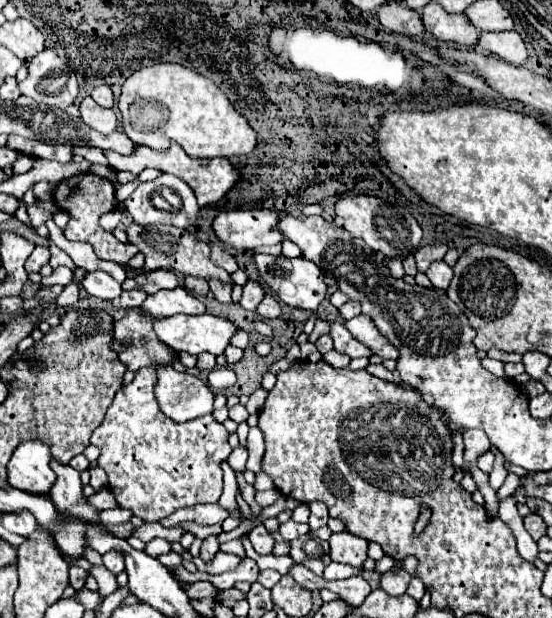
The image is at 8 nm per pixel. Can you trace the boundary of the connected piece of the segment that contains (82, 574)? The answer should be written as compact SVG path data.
M72 566L72 568L70 568L70 584L74 586L74 590L84 588L86 576L88 576L88 572L86 572L84 568L78 568L78 566Z

